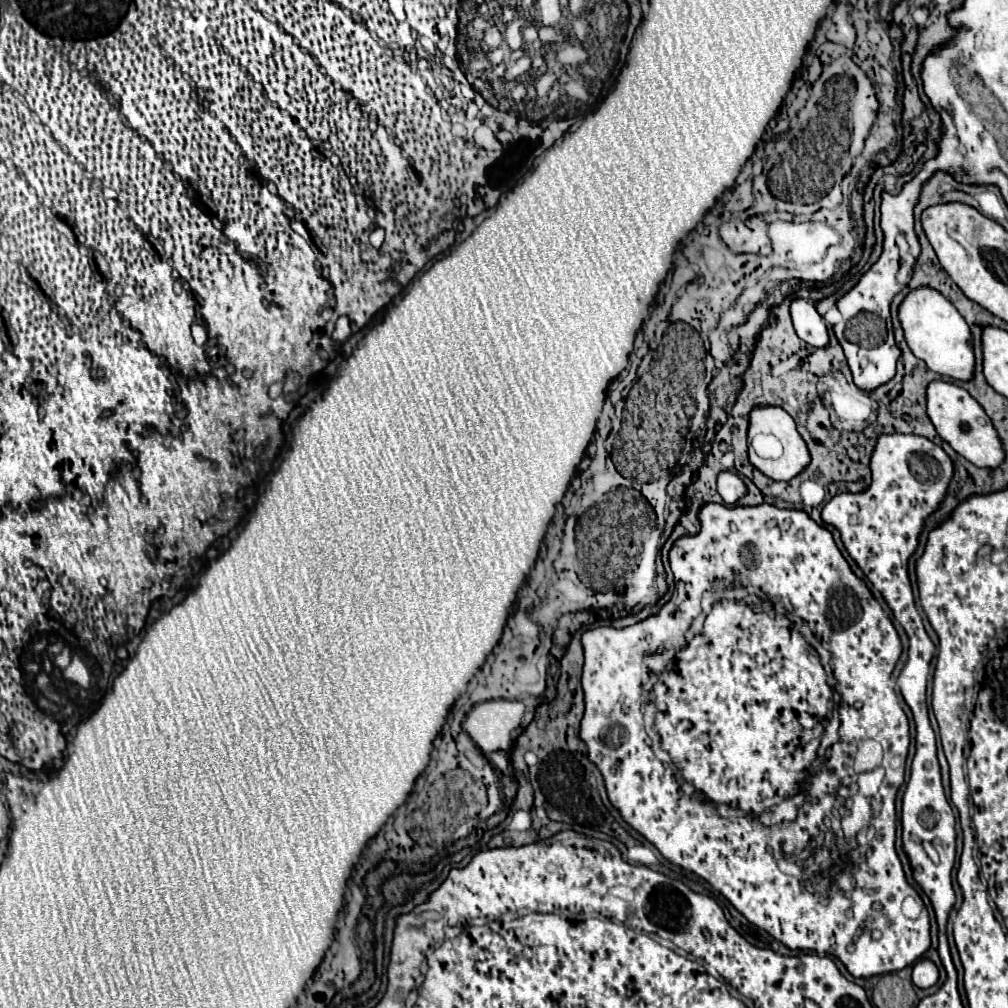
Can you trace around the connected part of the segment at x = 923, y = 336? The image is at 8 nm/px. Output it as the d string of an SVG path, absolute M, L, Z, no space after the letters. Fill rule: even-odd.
M912 289L898 307L898 319L904 329L904 339L912 353L922 359L932 371L968 381L974 369L974 349L968 323L958 309L936 289Z

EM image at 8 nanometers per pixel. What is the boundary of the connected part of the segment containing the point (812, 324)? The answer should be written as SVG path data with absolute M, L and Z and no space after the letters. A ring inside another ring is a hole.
M792 299L790 315L798 337L814 347L828 345L828 329L810 299Z

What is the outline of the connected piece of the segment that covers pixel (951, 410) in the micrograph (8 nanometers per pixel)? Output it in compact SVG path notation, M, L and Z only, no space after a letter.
M932 381L926 389L926 413L938 435L964 459L978 467L998 467L1004 461L1004 451L990 417L976 403L976 399L956 383Z

